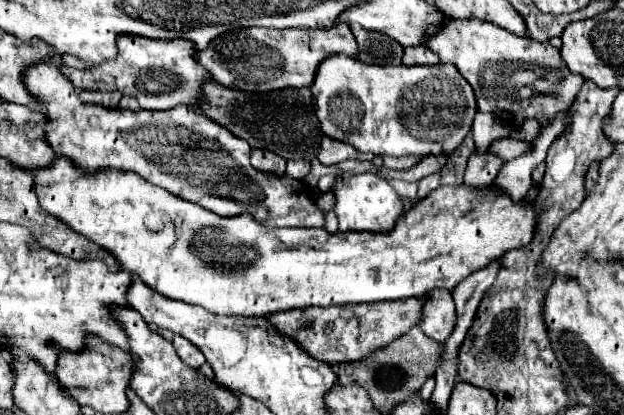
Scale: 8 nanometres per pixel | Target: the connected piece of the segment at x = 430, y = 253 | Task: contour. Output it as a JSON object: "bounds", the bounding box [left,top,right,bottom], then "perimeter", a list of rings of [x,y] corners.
{"bounds":[33,158,537,316],"perimeter":[[[57,158],[57,162],[53,162],[49,168],[33,170],[33,178],[35,178],[35,186],[37,186],[41,206],[49,214],[67,222],[67,226],[71,226],[75,232],[83,234],[91,242],[109,250],[121,262],[123,270],[137,274],[147,286],[151,286],[153,290],[159,290],[159,294],[167,294],[167,298],[179,298],[187,304],[203,306],[205,310],[211,310],[213,314],[227,314],[227,316],[271,316],[275,312],[291,310],[291,308],[401,300],[401,298],[409,298],[409,296],[429,294],[437,288],[443,288],[443,290],[451,292],[463,278],[467,278],[467,274],[473,274],[475,270],[487,266],[489,262],[499,260],[505,252],[509,252],[513,248],[527,246],[533,240],[533,234],[535,234],[535,228],[537,228],[537,212],[535,212],[531,202],[527,202],[525,198],[515,202],[509,194],[501,194],[501,190],[495,190],[493,186],[487,186],[487,188],[473,188],[473,186],[467,186],[467,184],[439,186],[425,200],[415,202],[415,208],[411,208],[409,212],[405,212],[399,218],[399,222],[397,222],[395,230],[391,230],[391,234],[365,234],[365,232],[327,232],[325,228],[263,230],[263,226],[259,226],[259,222],[255,222],[249,214],[241,214],[241,216],[233,216],[233,218],[217,216],[217,214],[213,214],[213,212],[209,212],[201,206],[195,206],[193,202],[183,202],[181,198],[175,198],[173,194],[169,194],[167,190],[163,190],[159,186],[143,182],[143,178],[139,178],[137,174],[119,174],[119,170],[107,170],[107,174],[95,174],[95,178],[83,178],[83,174],[79,174],[79,170],[75,170],[75,166],[71,166],[71,162],[67,162],[67,158]]]}

